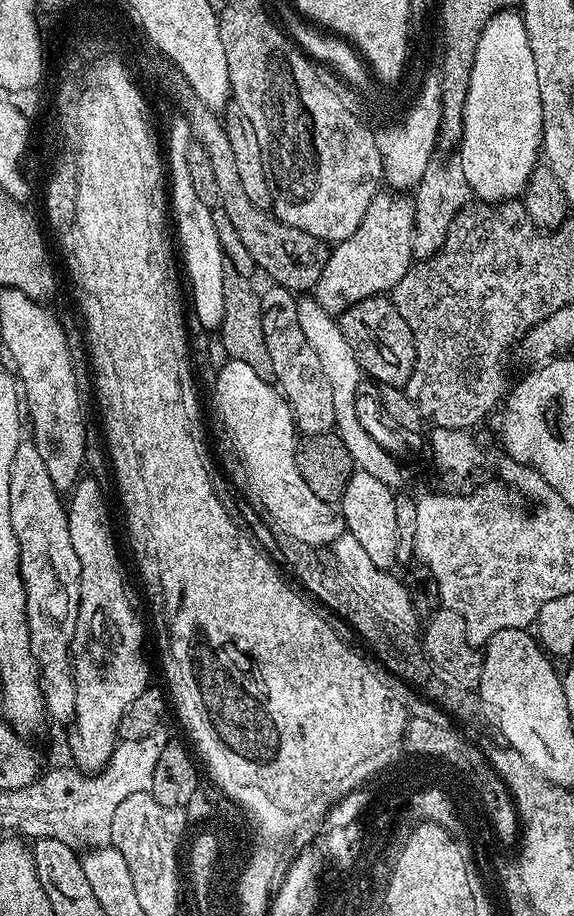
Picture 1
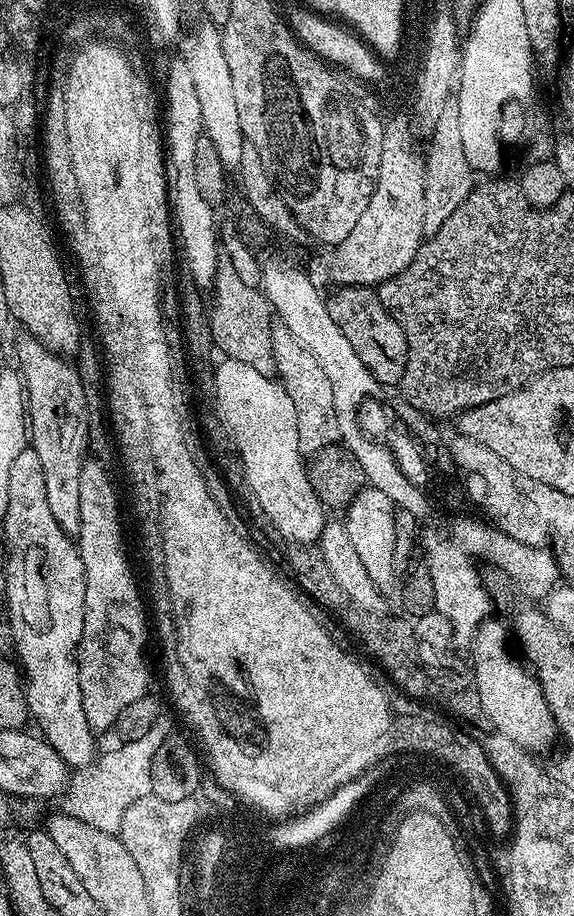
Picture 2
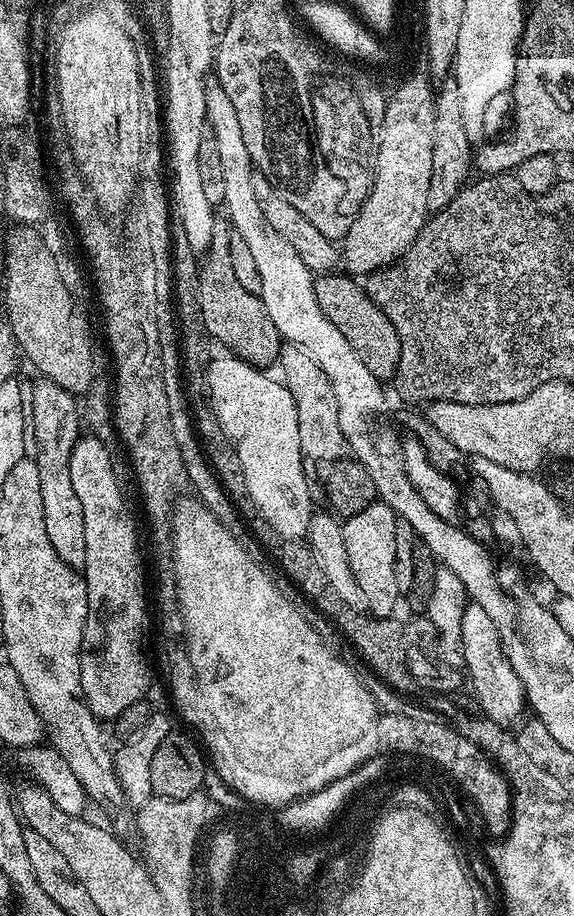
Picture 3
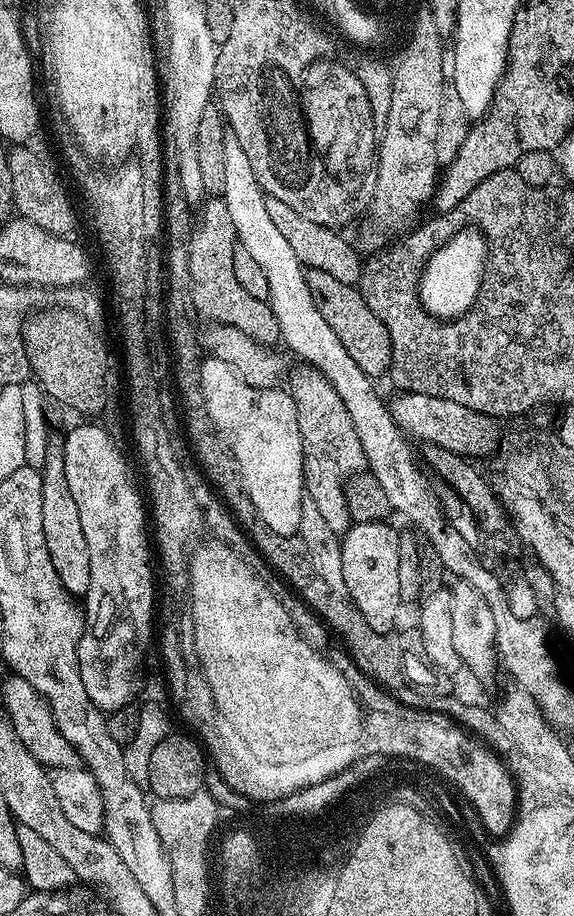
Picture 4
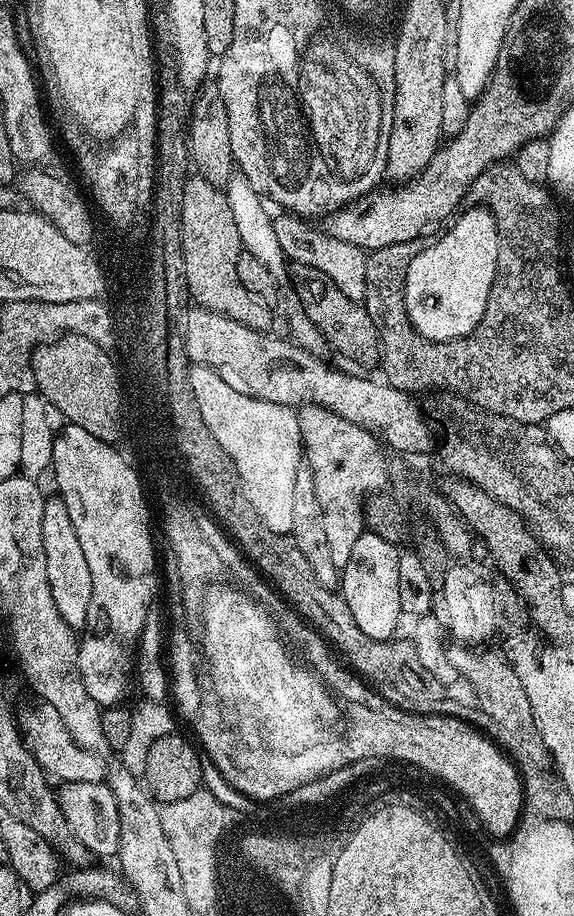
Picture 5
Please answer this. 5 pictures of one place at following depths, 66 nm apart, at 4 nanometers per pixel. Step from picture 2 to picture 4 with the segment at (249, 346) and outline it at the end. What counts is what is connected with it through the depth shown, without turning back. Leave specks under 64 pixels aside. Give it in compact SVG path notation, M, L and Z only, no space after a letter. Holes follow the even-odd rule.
M205 199L199 205L190 238L190 290L194 294L196 312L201 321L234 326L234 330L242 330L242 334L254 338L254 342L275 345L280 340L280 327L274 310L267 300L253 298L234 274L237 243L234 222L224 199Z

